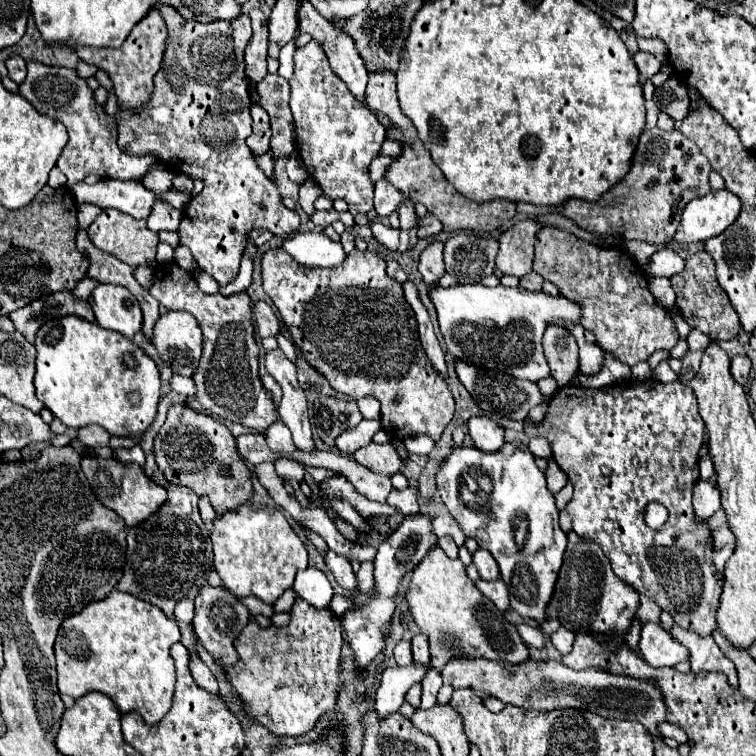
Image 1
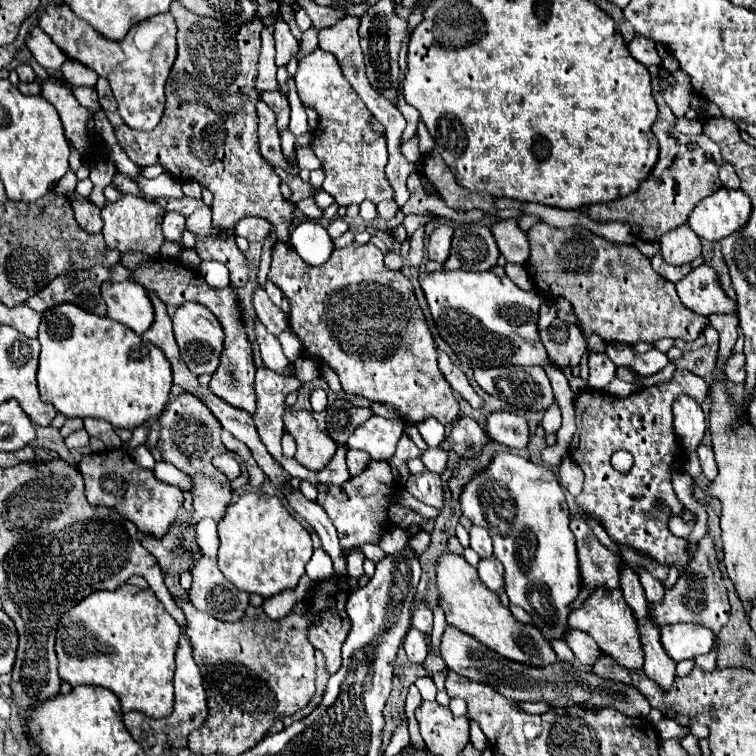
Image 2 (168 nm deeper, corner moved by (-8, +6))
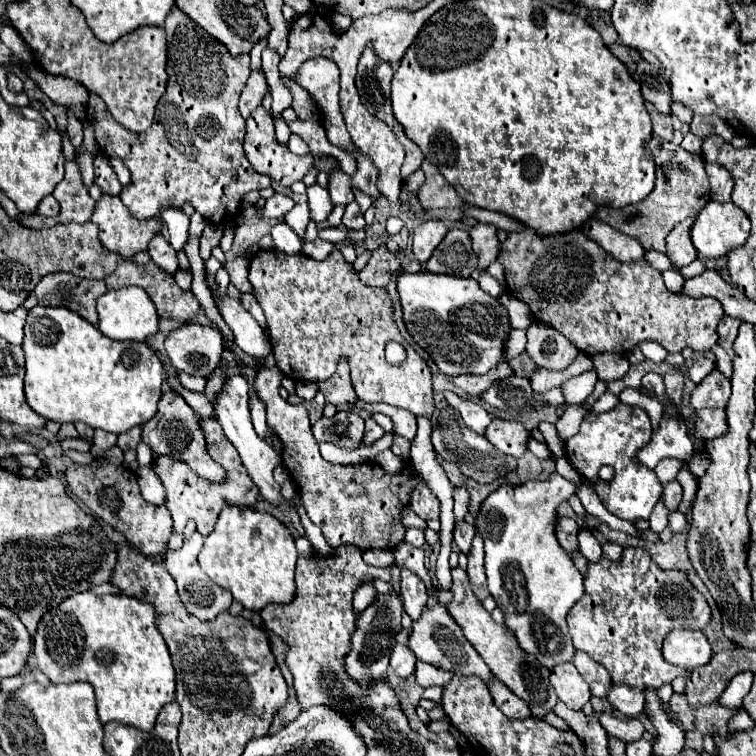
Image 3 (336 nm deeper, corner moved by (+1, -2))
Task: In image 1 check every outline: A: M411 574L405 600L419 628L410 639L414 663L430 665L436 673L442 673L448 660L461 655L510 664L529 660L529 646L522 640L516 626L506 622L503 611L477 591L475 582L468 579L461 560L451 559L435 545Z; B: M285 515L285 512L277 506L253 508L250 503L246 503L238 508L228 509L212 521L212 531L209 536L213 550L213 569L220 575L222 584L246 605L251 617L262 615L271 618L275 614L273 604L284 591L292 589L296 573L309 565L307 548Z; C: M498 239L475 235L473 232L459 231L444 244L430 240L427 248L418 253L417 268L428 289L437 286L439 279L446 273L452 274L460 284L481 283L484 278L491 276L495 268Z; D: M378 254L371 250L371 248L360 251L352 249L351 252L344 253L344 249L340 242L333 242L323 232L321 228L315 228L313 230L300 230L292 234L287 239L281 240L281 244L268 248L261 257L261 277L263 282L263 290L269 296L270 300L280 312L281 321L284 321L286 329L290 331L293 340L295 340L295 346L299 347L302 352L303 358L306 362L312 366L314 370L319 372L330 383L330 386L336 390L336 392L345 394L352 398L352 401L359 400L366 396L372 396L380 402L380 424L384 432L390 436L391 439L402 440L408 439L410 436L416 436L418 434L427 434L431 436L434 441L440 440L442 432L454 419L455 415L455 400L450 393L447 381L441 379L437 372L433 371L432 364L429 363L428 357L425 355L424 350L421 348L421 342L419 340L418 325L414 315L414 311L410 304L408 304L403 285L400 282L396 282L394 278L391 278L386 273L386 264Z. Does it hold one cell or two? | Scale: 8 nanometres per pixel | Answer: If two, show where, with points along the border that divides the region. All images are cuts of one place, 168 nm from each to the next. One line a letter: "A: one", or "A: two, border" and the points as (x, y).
A: two, border (419, 631), (427, 637), (430, 664)
B: two, border (239, 598), (253, 594), (272, 605)
C: two, border (444, 244), (442, 258), (446, 272)
D: two, border (280, 244), (299, 264), (311, 268), (331, 267), (339, 263), (346, 254)

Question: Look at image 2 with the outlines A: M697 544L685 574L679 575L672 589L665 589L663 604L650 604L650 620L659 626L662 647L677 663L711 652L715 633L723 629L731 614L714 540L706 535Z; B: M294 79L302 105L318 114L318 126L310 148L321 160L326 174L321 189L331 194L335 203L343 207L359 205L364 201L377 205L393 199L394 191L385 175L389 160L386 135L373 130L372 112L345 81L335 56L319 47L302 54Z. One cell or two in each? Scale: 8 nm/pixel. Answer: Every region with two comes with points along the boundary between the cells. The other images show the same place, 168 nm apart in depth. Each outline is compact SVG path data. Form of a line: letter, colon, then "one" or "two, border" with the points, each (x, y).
A: two, border (659, 627), (667, 623), (696, 623), (708, 627), (714, 633)
B: one

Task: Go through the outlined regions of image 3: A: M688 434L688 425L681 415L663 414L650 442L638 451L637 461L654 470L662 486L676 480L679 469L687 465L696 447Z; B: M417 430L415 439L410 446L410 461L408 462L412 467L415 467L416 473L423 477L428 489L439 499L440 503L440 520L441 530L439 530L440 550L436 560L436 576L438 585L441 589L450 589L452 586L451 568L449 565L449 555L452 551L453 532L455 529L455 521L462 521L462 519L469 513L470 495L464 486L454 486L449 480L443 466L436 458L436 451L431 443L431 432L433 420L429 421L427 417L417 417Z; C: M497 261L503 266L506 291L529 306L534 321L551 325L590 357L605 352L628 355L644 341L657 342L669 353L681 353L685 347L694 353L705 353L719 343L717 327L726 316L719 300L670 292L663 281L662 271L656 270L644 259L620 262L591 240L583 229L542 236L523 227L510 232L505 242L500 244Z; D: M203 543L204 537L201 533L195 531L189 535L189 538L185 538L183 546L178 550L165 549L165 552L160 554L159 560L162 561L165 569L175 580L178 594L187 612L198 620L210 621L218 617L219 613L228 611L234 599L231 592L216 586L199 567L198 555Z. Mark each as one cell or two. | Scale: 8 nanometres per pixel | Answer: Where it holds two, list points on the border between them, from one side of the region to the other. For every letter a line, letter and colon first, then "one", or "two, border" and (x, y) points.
A: two, border (685, 465), (679, 459), (667, 457), (662, 458), (654, 469)
B: two, border (455, 486), (453, 489), (453, 516), (456, 519)
C: one
D: one

